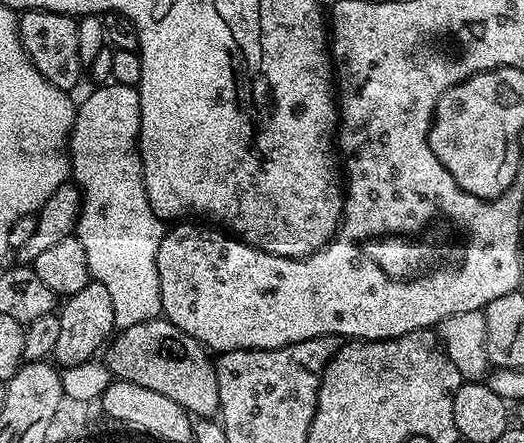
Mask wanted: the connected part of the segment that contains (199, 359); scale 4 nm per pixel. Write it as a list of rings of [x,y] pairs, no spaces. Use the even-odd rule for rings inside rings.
[[[156,319],[120,329],[106,353],[107,365],[118,380],[132,381],[166,395],[195,419],[211,419],[219,413],[219,383],[212,354],[196,337],[181,331],[171,321]]]

